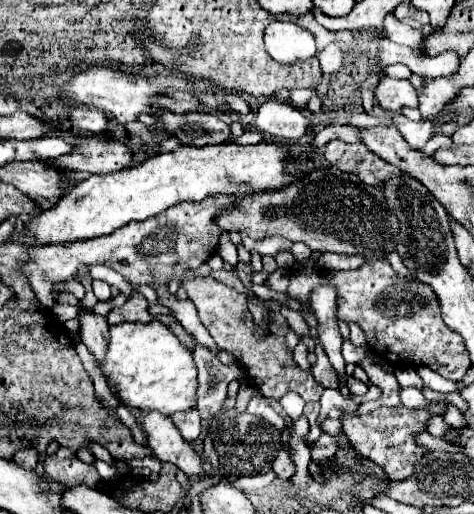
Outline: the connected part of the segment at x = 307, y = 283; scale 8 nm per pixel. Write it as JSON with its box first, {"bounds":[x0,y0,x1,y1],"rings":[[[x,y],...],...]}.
{"bounds":[290,272,322,304],"rings":[[[322,272],[320,274],[312,274],[312,276],[308,276],[308,274],[292,274],[292,288],[290,288],[290,294],[294,296],[294,298],[298,298],[298,300],[304,300],[306,304],[308,304],[308,292],[314,288],[314,286],[318,286],[318,284],[322,284]]]}

